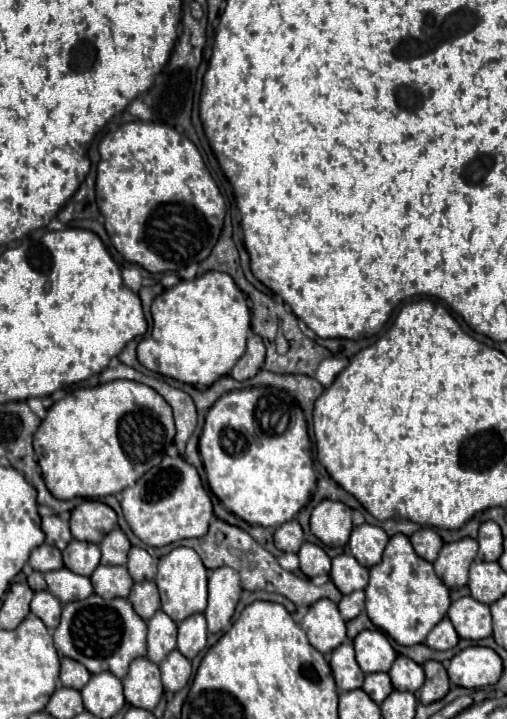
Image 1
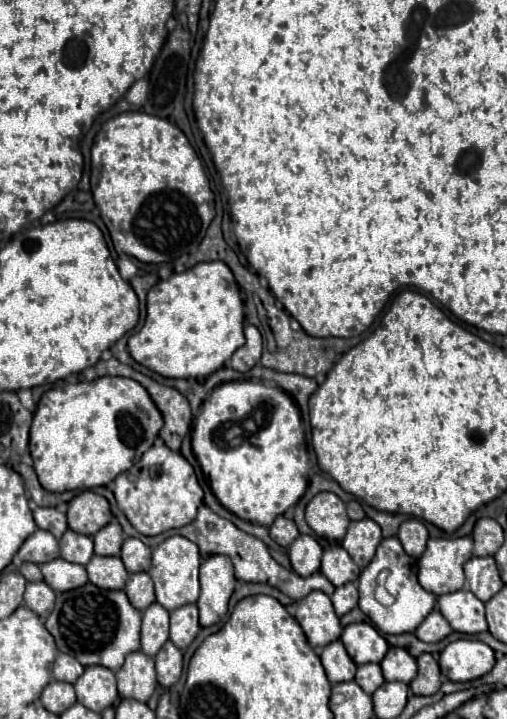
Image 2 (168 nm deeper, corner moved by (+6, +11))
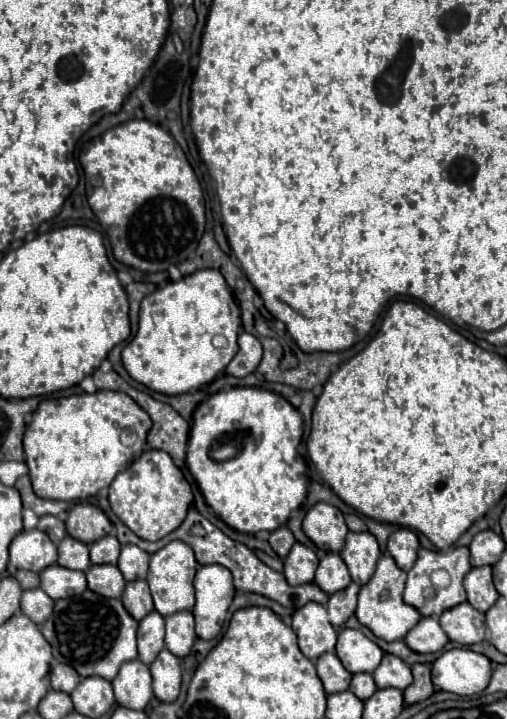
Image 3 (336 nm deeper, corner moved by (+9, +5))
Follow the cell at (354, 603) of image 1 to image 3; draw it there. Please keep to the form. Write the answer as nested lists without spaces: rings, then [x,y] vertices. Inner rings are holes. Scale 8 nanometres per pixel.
[[[351,583],[347,589],[337,591],[329,597],[327,603],[327,613],[329,613],[329,621],[335,627],[341,627],[353,613],[355,613],[355,605],[357,605],[357,593],[359,587],[355,583]]]

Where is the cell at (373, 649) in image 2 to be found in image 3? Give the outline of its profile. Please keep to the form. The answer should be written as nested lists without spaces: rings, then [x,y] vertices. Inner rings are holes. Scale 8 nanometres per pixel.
[[[341,629],[335,653],[349,673],[373,673],[383,659],[383,651],[359,629]]]

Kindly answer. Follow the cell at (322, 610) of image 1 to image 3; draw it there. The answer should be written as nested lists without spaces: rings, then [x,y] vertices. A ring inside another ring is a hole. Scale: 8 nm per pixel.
[[[307,603],[305,607],[297,609],[293,613],[291,629],[299,639],[299,649],[311,661],[335,649],[337,633],[327,619],[325,607],[319,603]]]

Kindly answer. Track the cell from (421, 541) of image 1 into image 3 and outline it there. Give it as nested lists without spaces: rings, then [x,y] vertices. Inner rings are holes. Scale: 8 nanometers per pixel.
[[[397,529],[389,535],[387,551],[395,559],[397,567],[403,571],[409,571],[417,559],[419,541],[417,535],[411,529]]]

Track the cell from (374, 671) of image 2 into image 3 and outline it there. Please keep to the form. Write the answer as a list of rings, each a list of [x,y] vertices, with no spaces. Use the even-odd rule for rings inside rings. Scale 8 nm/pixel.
[[[357,673],[357,675],[353,675],[349,689],[351,689],[351,693],[355,693],[361,701],[367,701],[367,699],[377,691],[375,681],[373,681],[373,677],[371,677],[369,673]]]

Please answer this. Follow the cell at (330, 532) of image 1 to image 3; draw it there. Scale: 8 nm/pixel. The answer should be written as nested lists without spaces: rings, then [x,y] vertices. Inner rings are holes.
[[[317,503],[307,511],[303,519],[303,531],[319,549],[339,553],[349,529],[345,525],[343,513],[337,507],[329,503]]]

